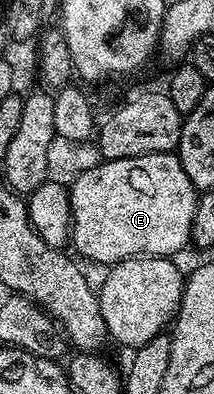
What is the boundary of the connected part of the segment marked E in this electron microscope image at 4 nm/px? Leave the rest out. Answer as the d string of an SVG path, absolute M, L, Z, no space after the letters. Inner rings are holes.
M175 152L103 160L69 184L70 243L95 264L120 264L134 256L174 257L191 244L197 190Z

